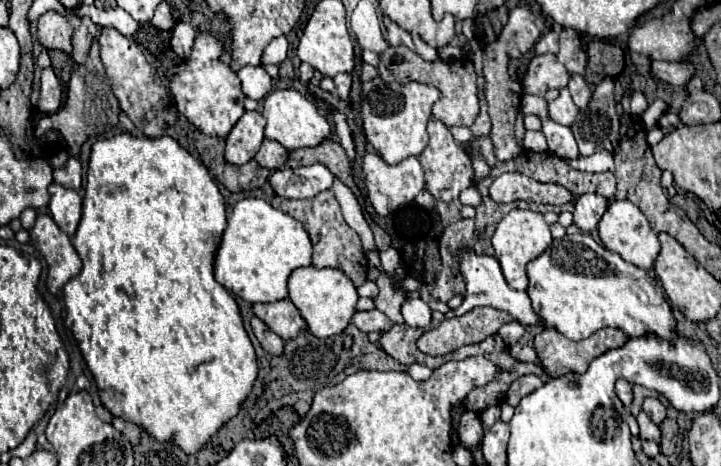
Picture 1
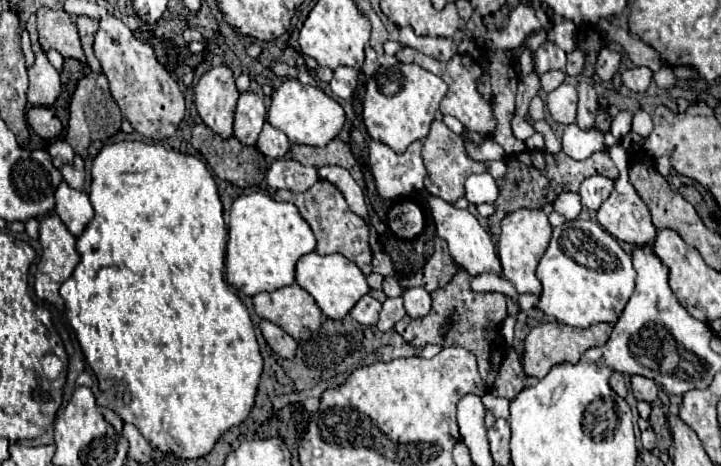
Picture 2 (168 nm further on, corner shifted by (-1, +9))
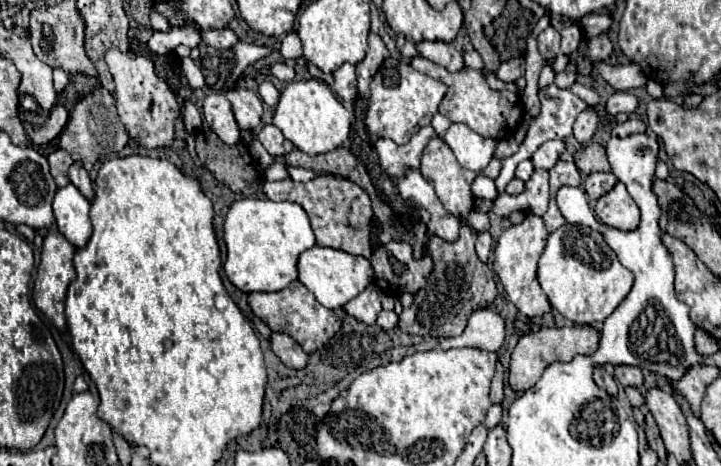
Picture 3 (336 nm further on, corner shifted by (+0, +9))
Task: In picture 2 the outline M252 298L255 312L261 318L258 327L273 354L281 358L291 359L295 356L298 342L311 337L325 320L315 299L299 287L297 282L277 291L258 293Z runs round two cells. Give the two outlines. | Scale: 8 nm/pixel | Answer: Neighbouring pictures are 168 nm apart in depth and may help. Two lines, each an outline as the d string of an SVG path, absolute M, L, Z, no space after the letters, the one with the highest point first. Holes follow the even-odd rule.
M296 283L252 297L258 317L279 325L296 342L307 340L319 329L325 318L315 299Z
M261 318L261 323L259 323L258 327L274 355L287 359L295 356L298 342L291 335L285 333L279 325Z

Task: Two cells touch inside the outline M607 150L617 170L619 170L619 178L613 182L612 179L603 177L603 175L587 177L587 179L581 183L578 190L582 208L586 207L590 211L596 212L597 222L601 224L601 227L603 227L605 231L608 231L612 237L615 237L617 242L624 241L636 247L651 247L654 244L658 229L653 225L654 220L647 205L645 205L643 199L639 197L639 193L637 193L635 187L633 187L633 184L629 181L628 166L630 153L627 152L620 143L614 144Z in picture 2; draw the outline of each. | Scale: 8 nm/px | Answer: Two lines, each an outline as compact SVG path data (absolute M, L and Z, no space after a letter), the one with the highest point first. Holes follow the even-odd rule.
M620 143L614 144L611 148L608 148L608 153L619 170L619 178L614 181L614 189L602 203L599 210L596 212L596 220L601 227L608 231L612 237L615 237L618 241L624 241L631 245L648 246L651 247L654 244L657 236L658 229L653 225L654 220L647 205L643 202L643 199L639 197L639 193L630 183L628 177L628 166L630 161L630 153L627 152Z
M603 175L587 177L578 190L582 208L586 207L590 211L597 212L602 203L611 195L613 189L614 182L612 179L603 177Z

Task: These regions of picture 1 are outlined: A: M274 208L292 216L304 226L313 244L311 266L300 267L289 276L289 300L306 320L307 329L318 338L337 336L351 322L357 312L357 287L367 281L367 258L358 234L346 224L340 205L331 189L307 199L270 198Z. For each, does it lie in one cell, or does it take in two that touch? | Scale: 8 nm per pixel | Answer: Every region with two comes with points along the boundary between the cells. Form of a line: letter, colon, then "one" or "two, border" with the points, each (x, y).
A: two, border (311, 266), (314, 265), (319, 268), (337, 267), (357, 286)

